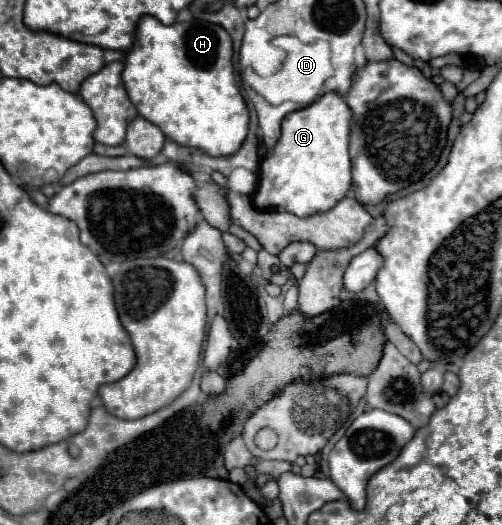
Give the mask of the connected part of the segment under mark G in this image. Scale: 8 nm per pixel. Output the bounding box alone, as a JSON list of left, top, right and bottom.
[251,94,351,216]

